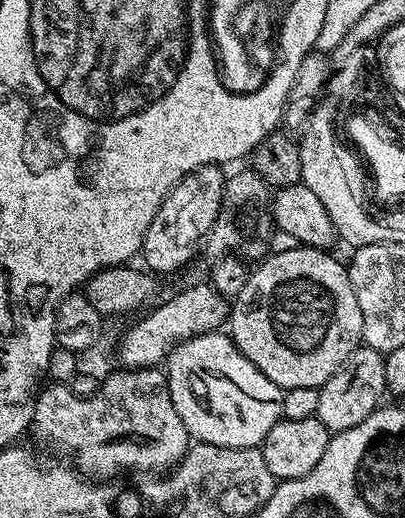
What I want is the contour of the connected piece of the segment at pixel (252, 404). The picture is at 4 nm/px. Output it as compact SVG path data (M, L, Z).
M210 331L207 335L194 335L175 344L165 360L165 374L169 393L173 397L173 405L181 421L185 421L185 429L192 440L222 447L259 447L264 437L273 429L273 425L283 418L281 401L284 390L273 385L249 357L237 349L230 334Z

